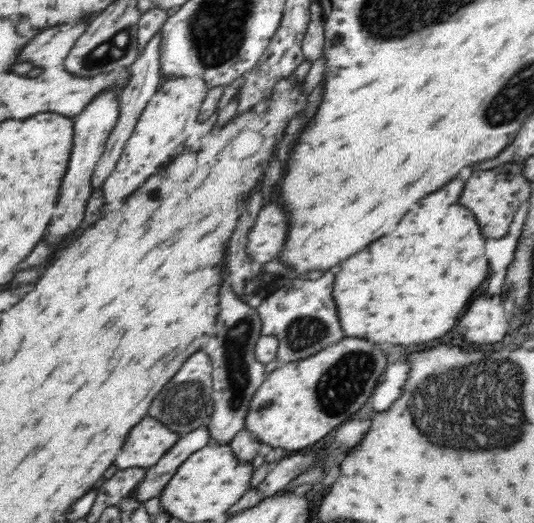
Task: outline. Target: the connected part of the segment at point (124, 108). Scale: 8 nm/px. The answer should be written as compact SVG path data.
M159 30L146 44L142 53L138 56L138 59L130 66L130 79L126 83L126 87L122 90L119 98L119 114L108 136L102 157L98 160L96 169L94 169L94 175L92 175L92 187L93 193L95 188L102 187L107 177L114 171L124 147L126 141L132 135L134 128L136 127L140 114L146 107L146 104L152 96L156 93L158 85L160 85L160 41L162 41L162 32Z

